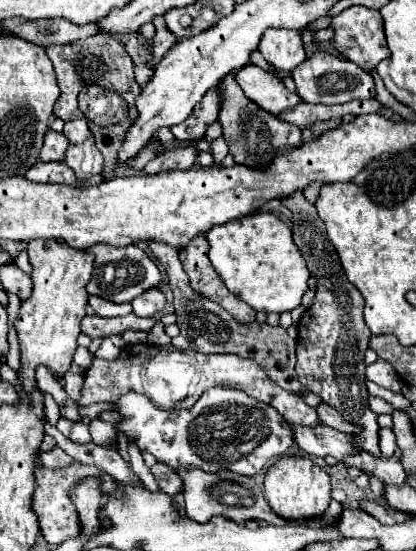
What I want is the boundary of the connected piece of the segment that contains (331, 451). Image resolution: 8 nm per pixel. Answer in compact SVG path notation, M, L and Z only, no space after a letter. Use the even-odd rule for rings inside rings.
M289 423L289 427L293 427L293 435L297 439L297 445L301 451L309 453L309 455L315 455L315 457L335 457L337 461L343 461L345 455L357 451L353 445L351 445L351 435L347 433L341 433L337 429L331 429L327 425L317 425L317 427L295 427L293 423Z

